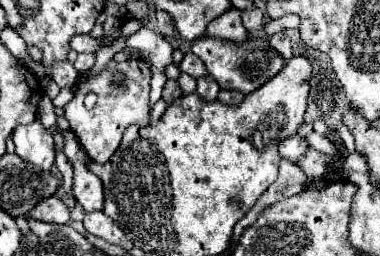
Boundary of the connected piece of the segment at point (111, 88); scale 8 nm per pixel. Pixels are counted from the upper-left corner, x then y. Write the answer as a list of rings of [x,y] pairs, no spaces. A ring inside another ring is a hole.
[[[143,59],[125,61],[125,63],[111,61],[101,75],[91,77],[75,91],[75,97],[65,107],[65,117],[75,129],[77,139],[85,147],[87,155],[95,163],[107,163],[113,151],[117,151],[117,147],[121,145],[123,133],[129,125],[133,123],[139,127],[149,125],[149,83],[151,83],[151,69]],[[115,73],[123,73],[121,83],[115,83],[113,79]],[[87,91],[93,91],[97,95],[97,103],[93,109],[85,109],[83,105],[83,97]]]

